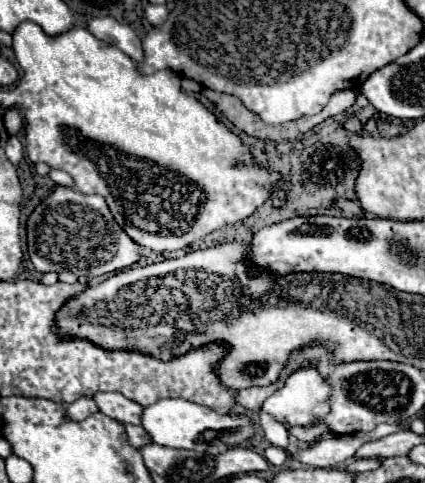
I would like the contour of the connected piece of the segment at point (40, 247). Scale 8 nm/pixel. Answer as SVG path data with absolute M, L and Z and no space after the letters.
M56 185L34 211L30 213L26 221L26 241L28 241L28 255L38 273L48 271L72 271L78 277L98 277L114 271L122 271L126 267L136 265L142 259L140 245L132 241L126 231L116 223L112 217L106 199L102 195L84 195L72 187Z

